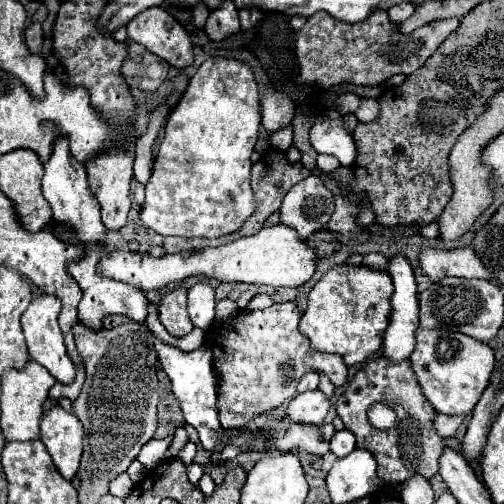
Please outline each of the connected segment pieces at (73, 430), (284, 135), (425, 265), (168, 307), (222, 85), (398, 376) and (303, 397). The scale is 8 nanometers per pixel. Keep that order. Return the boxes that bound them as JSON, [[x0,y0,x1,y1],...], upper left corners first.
[[41,404,83,480],[271,126,293,150],[421,248,497,282],[159,288,193,338],[139,58,259,238],[337,356,445,482],[283,390,329,428]]

